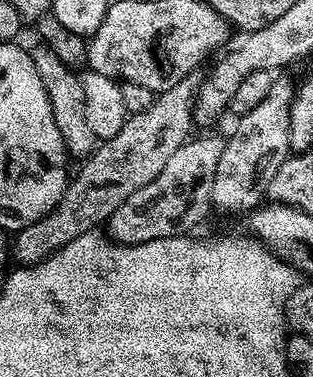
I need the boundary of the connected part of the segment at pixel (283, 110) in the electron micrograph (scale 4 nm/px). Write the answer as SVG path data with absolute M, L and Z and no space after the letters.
M276 76L269 87L269 95L253 107L253 111L238 116L238 121L223 142L217 170L211 177L210 204L225 213L249 213L263 199L267 182L289 155L289 115L296 86L287 77Z

